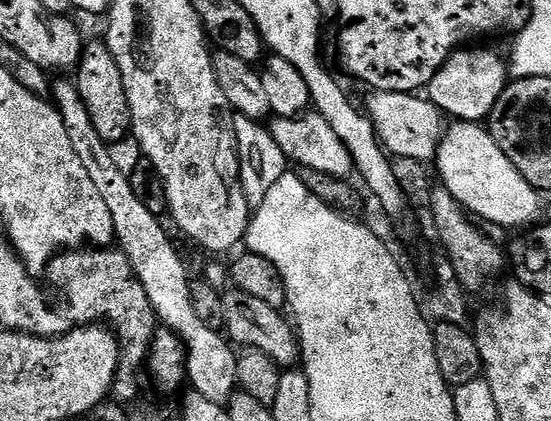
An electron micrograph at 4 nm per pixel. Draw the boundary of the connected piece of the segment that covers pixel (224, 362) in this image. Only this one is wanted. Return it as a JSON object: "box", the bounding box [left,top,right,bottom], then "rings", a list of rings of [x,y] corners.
{"box":[50,77,238,404],"rings":[[[68,77],[57,78],[53,82],[50,99],[66,125],[70,145],[74,145],[74,153],[78,153],[90,181],[94,181],[102,201],[106,201],[106,209],[110,209],[110,221],[114,221],[116,234],[115,242],[130,261],[138,281],[142,281],[142,289],[146,289],[146,297],[150,297],[150,305],[157,320],[178,333],[178,337],[182,337],[188,354],[187,382],[190,387],[192,383],[191,390],[206,397],[206,401],[227,404],[238,390],[237,352],[221,332],[198,321],[198,313],[194,313],[192,301],[192,283],[188,279],[187,269],[184,268],[183,257],[176,252],[171,237],[164,232],[164,227],[156,220],[155,213],[140,200],[140,195],[132,188],[127,173],[116,164],[116,159],[112,156],[113,148],[106,141],[102,141],[102,137],[98,137],[98,129],[94,129],[94,121],[90,121],[90,113],[86,113],[86,105],[80,100],[80,90],[75,82]]]}

